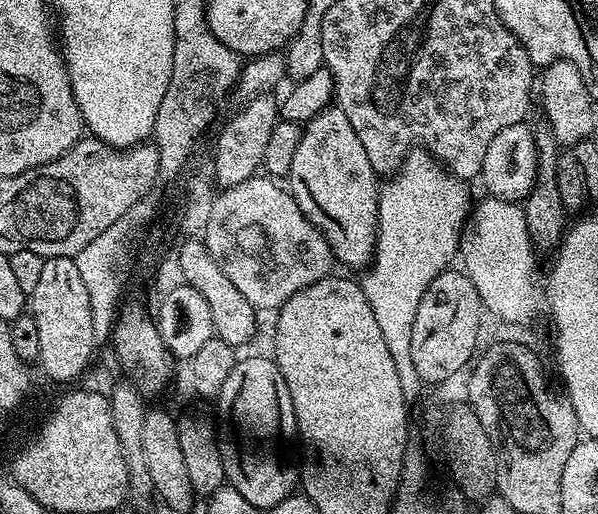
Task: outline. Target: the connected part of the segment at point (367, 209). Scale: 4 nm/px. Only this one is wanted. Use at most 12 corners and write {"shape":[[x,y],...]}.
{"shape":[[350,119],[303,126],[286,185],[333,258],[367,270],[378,175]]}

